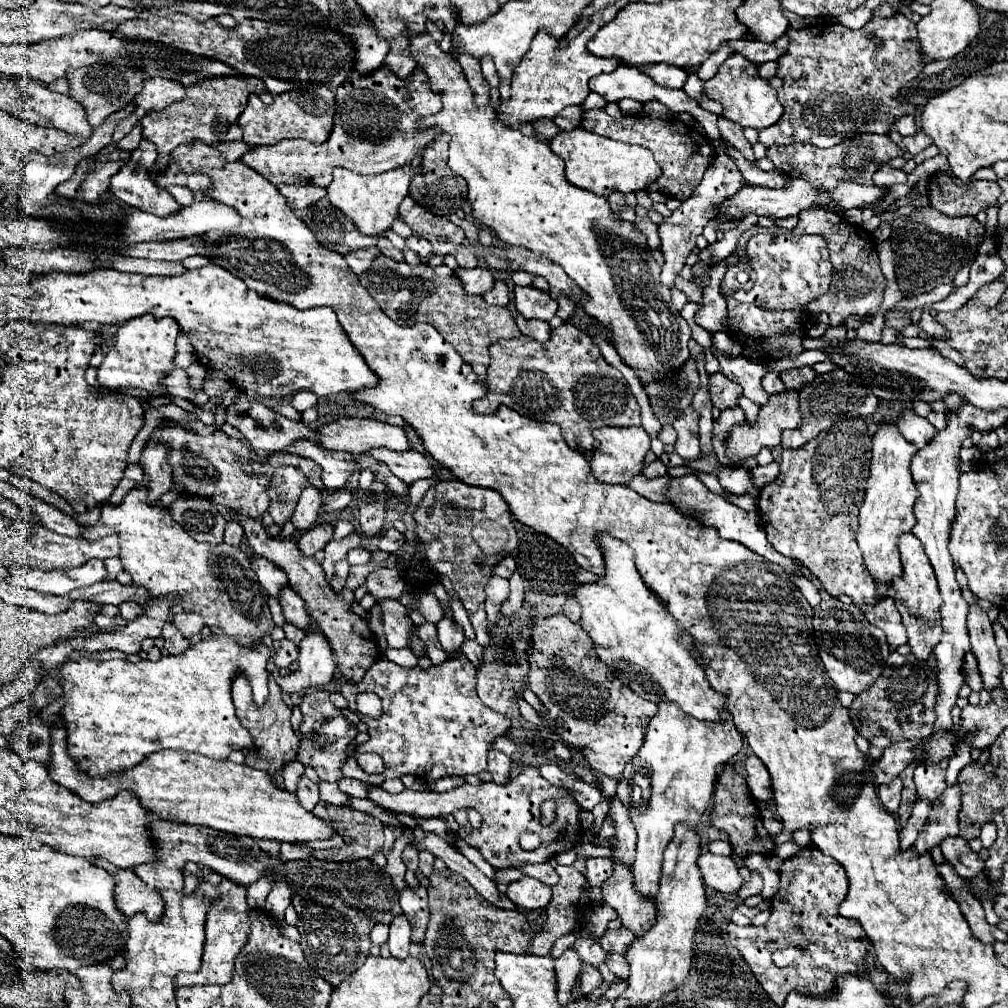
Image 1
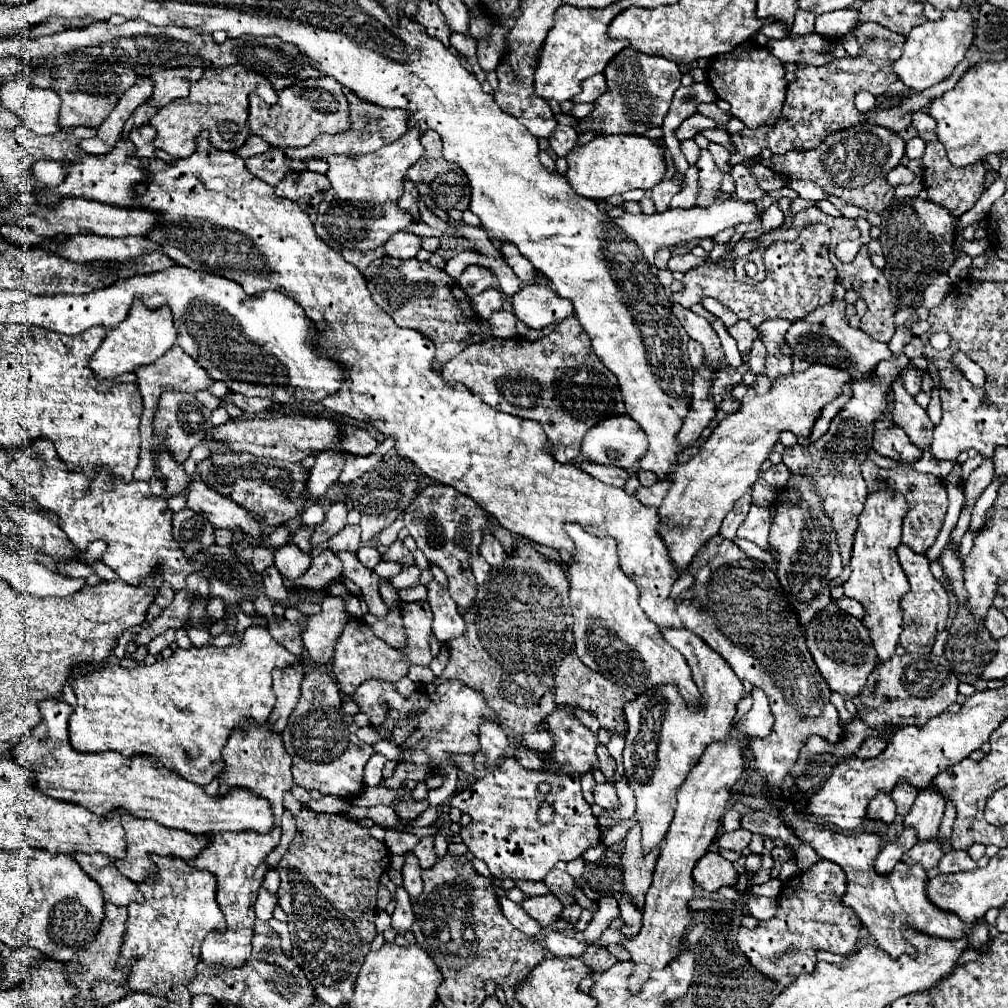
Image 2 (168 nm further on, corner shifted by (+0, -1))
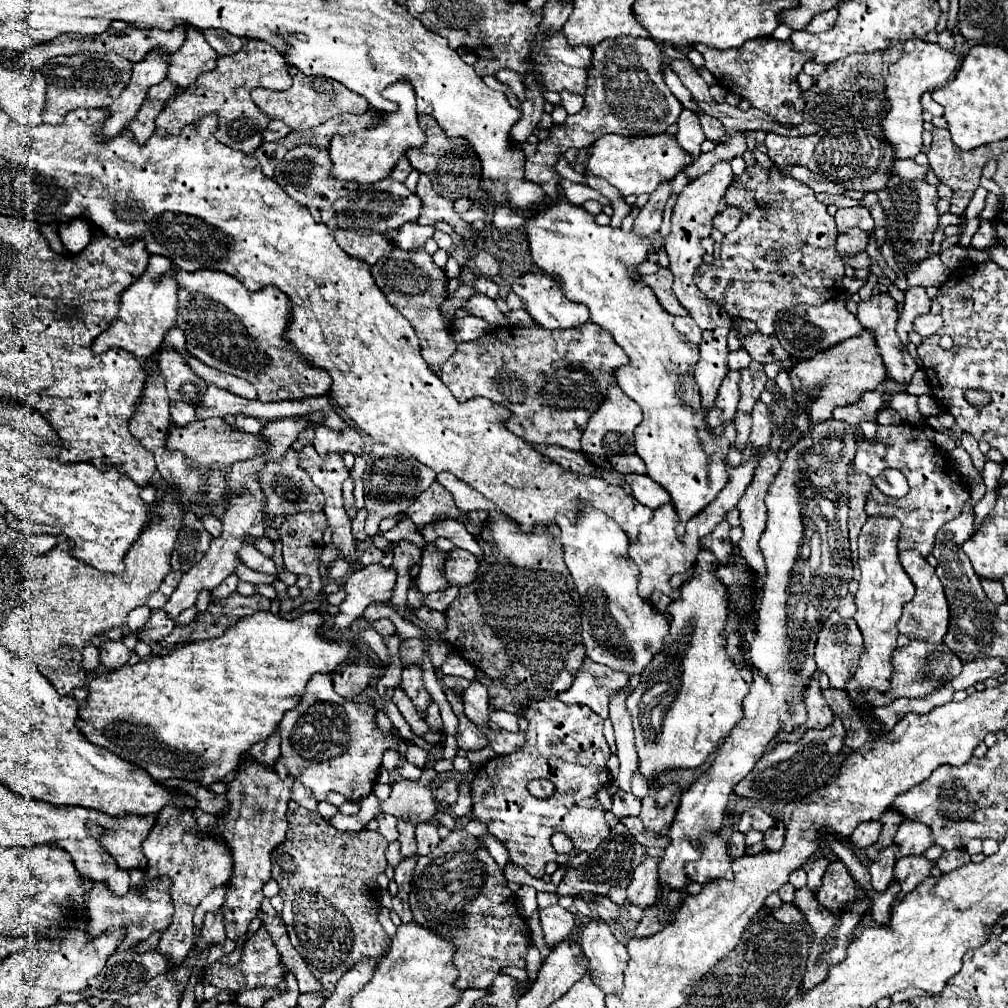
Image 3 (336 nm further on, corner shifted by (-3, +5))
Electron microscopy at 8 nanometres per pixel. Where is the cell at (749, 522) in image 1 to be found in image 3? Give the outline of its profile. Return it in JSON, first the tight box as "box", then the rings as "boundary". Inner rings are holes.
{"box":[624,475,670,509],"boundary":[[[626,475],[624,481],[630,485],[632,495],[646,507],[658,509],[660,505],[666,505],[670,501],[666,489],[656,485],[648,475]]]}

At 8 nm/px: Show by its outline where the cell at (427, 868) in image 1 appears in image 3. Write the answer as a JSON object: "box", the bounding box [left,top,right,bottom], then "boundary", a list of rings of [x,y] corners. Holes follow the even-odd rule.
{"box":[416,823,440,855],"boundary":[[[418,823],[416,825],[416,841],[418,841],[418,855],[430,853],[440,843],[438,827],[434,827],[432,823]]]}

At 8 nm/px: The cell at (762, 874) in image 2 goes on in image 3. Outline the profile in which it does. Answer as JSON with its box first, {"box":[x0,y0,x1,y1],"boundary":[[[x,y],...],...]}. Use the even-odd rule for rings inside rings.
{"box":[764,821,784,849],"boundary":[[[776,821],[764,833],[764,843],[766,843],[766,849],[778,849],[780,845],[784,845],[784,825],[782,825],[782,821]]]}

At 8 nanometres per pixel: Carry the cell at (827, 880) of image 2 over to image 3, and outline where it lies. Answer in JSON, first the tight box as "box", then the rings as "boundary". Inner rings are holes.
{"box":[816,861,858,913],"boundary":[[[840,861],[830,863],[822,879],[822,885],[816,891],[816,899],[832,913],[840,913],[856,897],[858,897],[858,887],[848,869]]]}

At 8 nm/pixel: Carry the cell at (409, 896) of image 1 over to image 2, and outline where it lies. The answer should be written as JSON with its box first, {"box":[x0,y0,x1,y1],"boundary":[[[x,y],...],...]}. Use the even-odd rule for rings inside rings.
{"box":[401,851,423,903],"boundary":[[[411,851],[405,855],[405,867],[401,873],[403,873],[403,887],[409,893],[411,901],[415,903],[423,891],[423,881],[421,881],[421,867],[417,863],[417,857]]]}

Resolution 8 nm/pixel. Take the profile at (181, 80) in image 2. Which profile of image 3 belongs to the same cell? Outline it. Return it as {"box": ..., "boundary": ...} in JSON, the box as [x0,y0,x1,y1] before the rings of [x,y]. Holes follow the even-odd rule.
{"box":[168,25,218,87],"boundary":[[[186,25],[184,31],[184,45],[172,53],[168,69],[168,79],[172,79],[178,87],[188,87],[198,79],[198,75],[216,69],[218,59],[218,53],[208,45],[200,29]]]}

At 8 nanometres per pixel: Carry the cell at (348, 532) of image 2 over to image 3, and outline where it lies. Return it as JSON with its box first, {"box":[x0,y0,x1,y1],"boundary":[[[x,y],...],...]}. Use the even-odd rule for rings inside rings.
{"box":[352,509,368,541],"boundary":[[[360,509],[358,515],[352,519],[352,533],[354,533],[356,541],[366,541],[368,539],[368,535],[364,533],[364,521],[366,521],[366,513],[364,513],[364,509]]]}

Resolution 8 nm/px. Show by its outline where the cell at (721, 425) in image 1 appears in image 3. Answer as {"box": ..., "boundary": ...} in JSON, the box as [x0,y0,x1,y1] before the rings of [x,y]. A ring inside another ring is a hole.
{"box":[708,371,740,427],"boundary":[[[730,371],[724,377],[720,391],[718,391],[718,397],[716,397],[712,409],[708,409],[708,423],[712,427],[722,427],[728,419],[734,419],[736,405],[738,405],[738,399],[740,399],[738,381],[740,381],[738,371]]]}

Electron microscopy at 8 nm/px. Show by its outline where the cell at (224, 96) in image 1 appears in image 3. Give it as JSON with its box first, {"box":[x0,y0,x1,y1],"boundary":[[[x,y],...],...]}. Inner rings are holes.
{"box":[156,39,292,153],"boundary":[[[246,39],[240,53],[218,57],[218,67],[214,71],[200,75],[196,83],[192,83],[184,93],[180,93],[174,101],[166,103],[156,119],[156,127],[164,133],[178,135],[186,125],[194,123],[196,119],[216,113],[220,121],[218,141],[232,149],[254,153],[262,145],[262,131],[268,127],[270,117],[254,105],[250,96],[251,91],[258,87],[284,91],[291,85],[292,77],[284,55],[264,41]]]}

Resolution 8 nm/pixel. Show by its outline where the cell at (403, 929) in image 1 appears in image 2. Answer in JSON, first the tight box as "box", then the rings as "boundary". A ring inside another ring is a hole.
{"box":[391,887,413,935],"boundary":[[[403,887],[397,889],[397,907],[391,915],[391,923],[393,923],[393,929],[403,935],[407,931],[411,931],[411,925],[413,925],[413,909],[411,909],[411,901],[409,901],[409,895]]]}

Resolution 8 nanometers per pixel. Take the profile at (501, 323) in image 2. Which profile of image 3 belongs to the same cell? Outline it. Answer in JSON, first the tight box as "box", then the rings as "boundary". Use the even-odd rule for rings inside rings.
{"box":[462,293,508,327],"boundary":[[[478,293],[472,295],[470,299],[466,299],[466,301],[462,303],[462,309],[464,309],[466,313],[474,315],[474,317],[480,317],[480,319],[488,321],[492,327],[504,327],[504,325],[508,325],[504,313],[498,311],[494,299],[486,297],[486,295],[478,295]]]}

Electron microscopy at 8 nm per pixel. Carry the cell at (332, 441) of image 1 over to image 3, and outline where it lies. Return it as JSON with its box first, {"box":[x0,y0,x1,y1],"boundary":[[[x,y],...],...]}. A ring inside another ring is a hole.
{"box":[166,419,268,465],"boundary":[[[204,419],[204,421],[192,421],[184,427],[172,425],[172,429],[168,431],[168,441],[166,441],[166,449],[168,451],[178,451],[184,453],[186,459],[194,461],[196,465],[232,465],[236,461],[244,461],[244,459],[252,459],[256,455],[262,455],[268,451],[268,443],[262,437],[254,437],[254,435],[246,435],[240,433],[238,429],[230,429],[224,419]]]}

